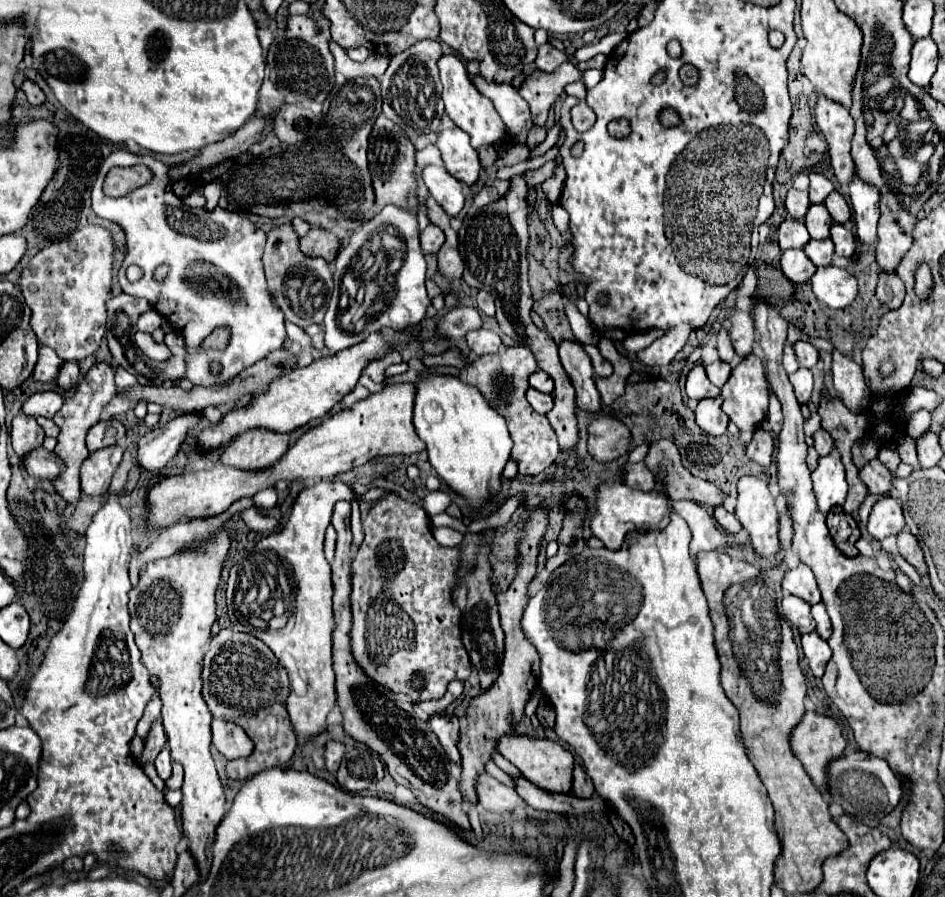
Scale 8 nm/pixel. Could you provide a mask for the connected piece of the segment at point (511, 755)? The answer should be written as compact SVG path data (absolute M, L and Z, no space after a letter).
M523 735L501 737L497 751L509 759L533 785L539 785L543 791L549 793L569 793L573 781L573 755L563 749L559 743L549 739L529 739Z

